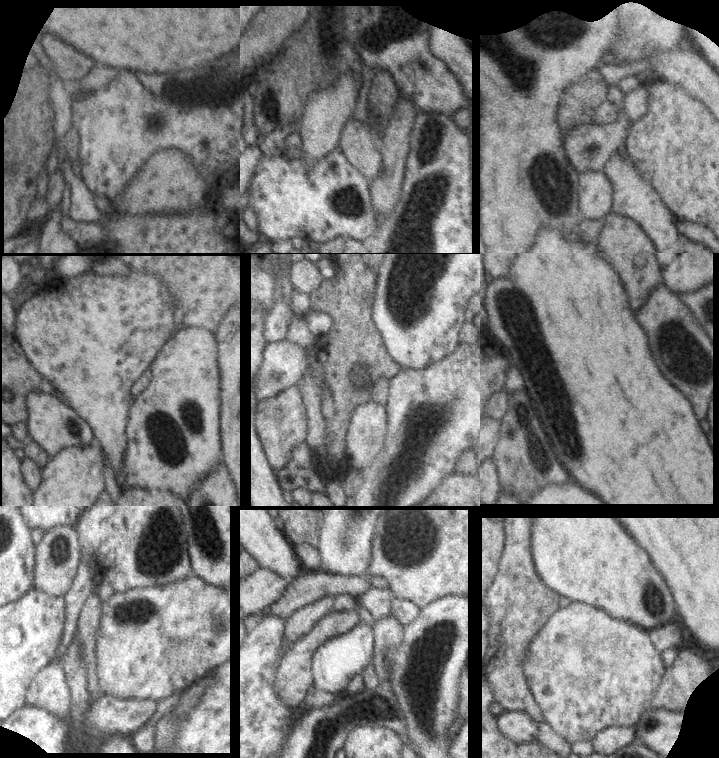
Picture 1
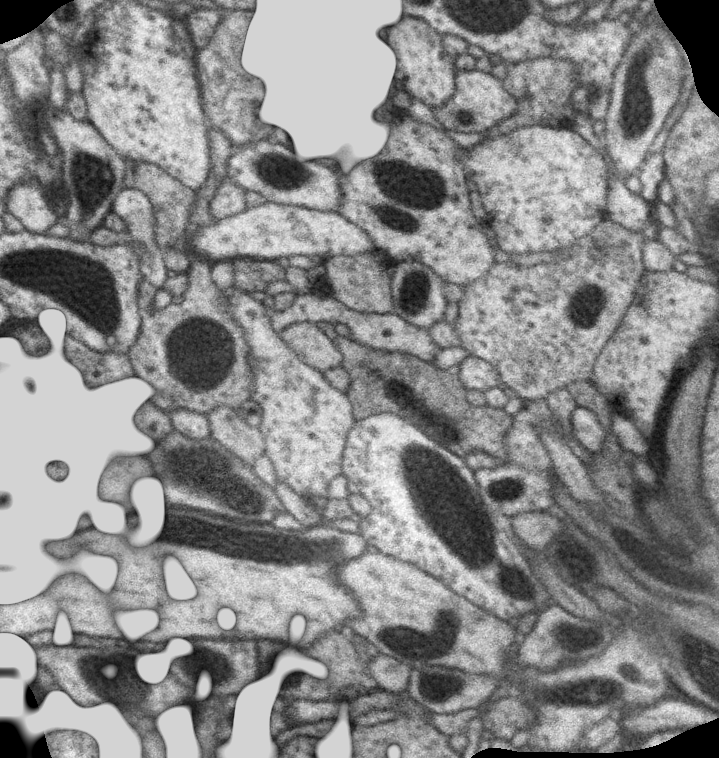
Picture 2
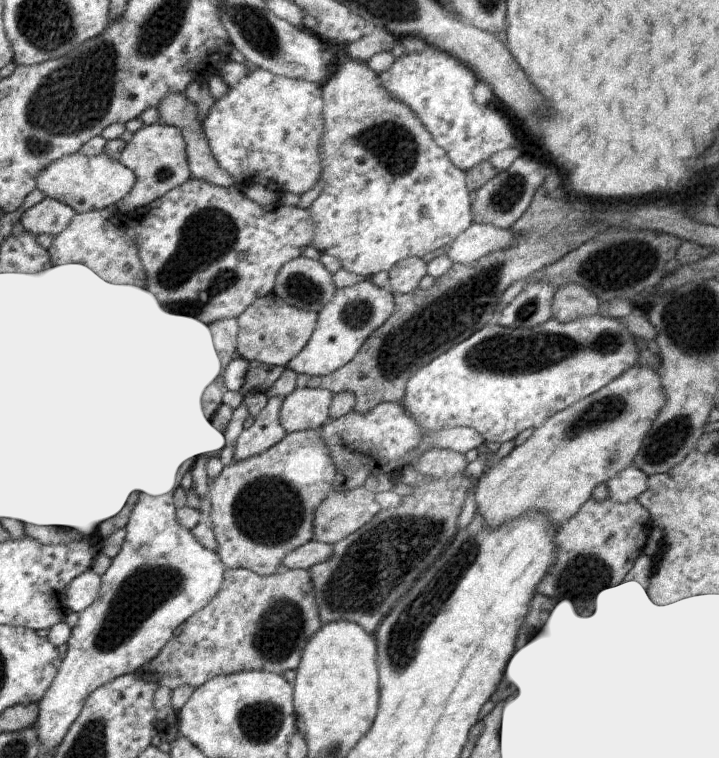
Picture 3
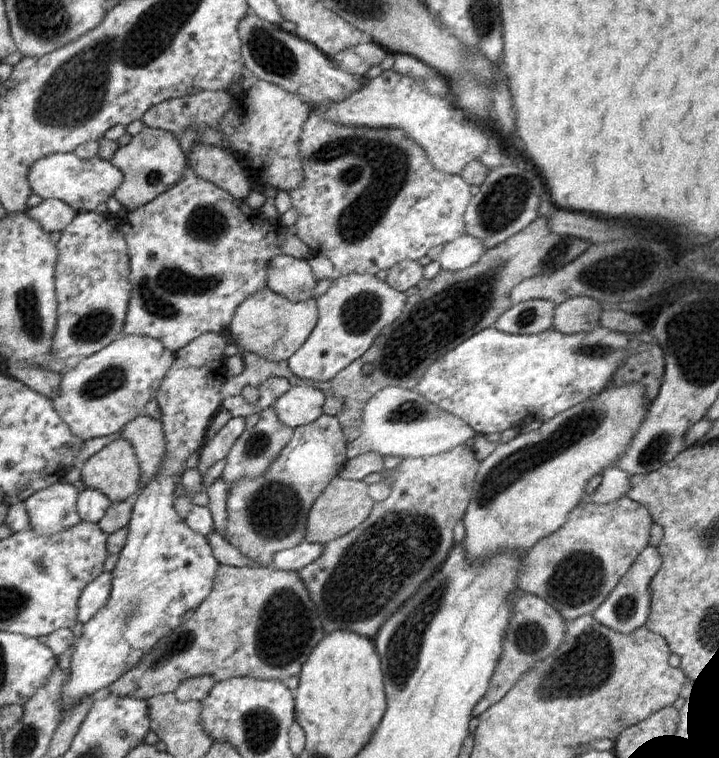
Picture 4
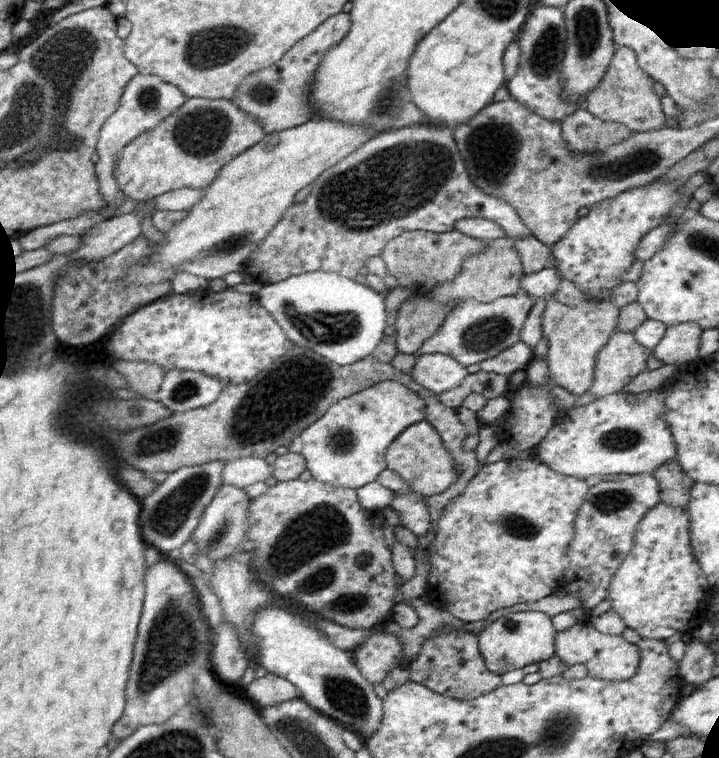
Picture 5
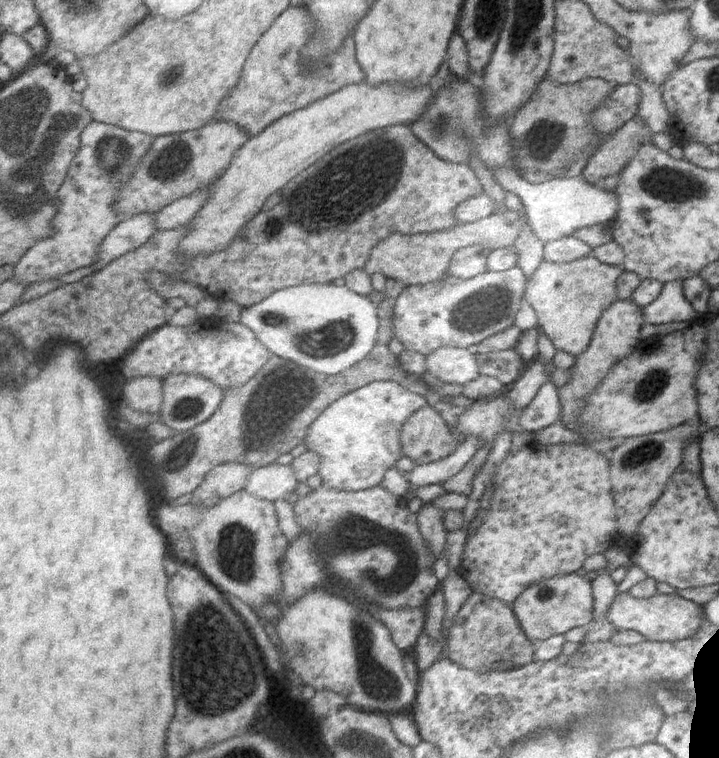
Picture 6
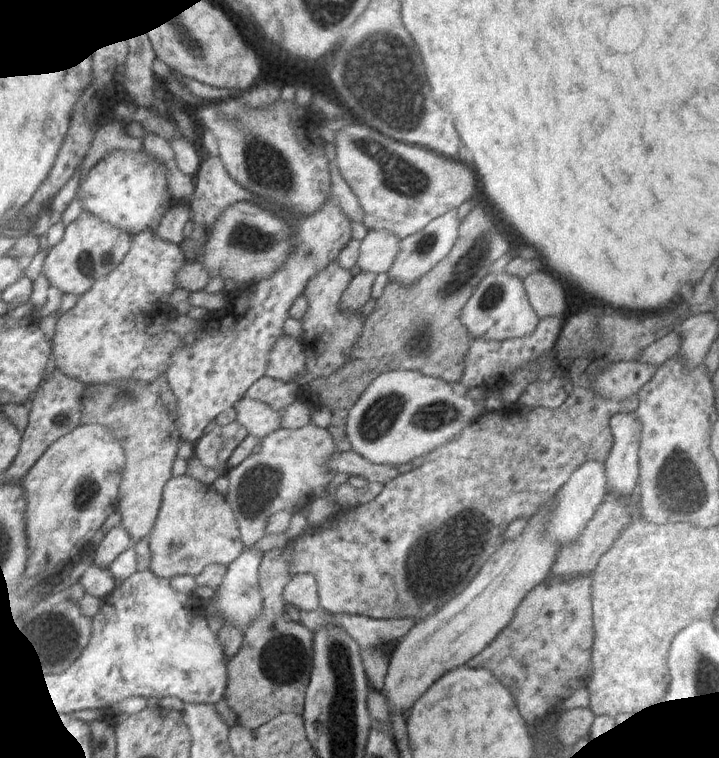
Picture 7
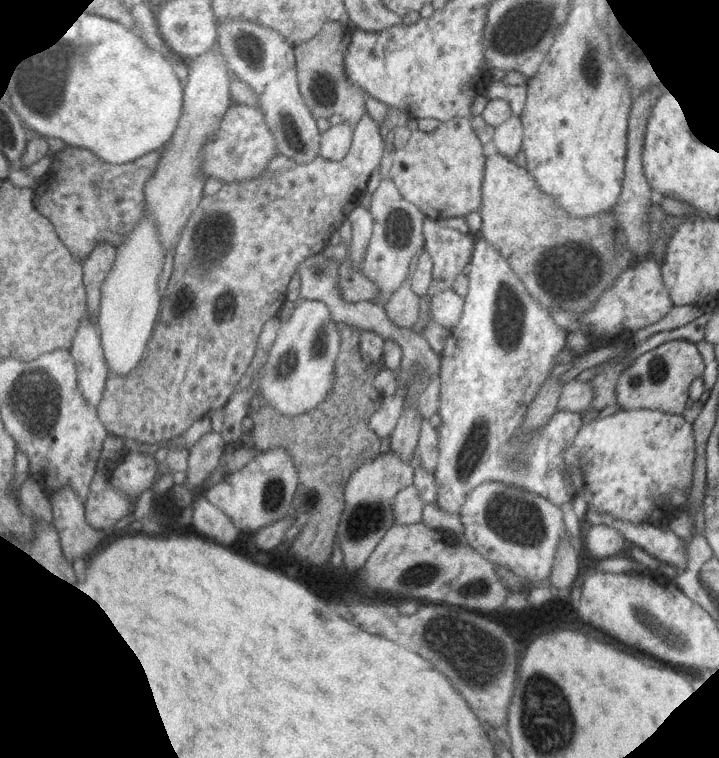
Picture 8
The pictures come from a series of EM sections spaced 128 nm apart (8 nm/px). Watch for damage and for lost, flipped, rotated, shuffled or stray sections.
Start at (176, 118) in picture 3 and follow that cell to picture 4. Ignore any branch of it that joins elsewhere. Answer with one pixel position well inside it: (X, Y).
(216, 164)

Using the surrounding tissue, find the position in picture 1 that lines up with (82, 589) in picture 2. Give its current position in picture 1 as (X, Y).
(684, 493)

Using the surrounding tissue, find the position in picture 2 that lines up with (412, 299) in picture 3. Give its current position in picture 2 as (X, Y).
(455, 390)

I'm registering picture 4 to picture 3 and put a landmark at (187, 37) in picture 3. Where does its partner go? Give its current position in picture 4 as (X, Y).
(188, 36)

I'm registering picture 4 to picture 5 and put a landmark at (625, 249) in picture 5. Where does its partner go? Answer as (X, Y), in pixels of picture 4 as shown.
(137, 576)

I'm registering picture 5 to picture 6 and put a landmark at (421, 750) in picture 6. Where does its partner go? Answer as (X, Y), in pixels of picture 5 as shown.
(370, 757)

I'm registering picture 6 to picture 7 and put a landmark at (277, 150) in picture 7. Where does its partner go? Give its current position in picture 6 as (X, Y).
(345, 629)

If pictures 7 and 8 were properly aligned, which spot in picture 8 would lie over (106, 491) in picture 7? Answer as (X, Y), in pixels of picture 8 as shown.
(540, 168)

